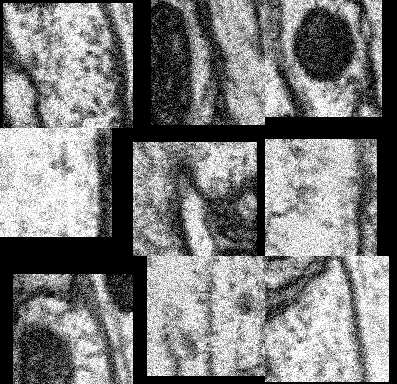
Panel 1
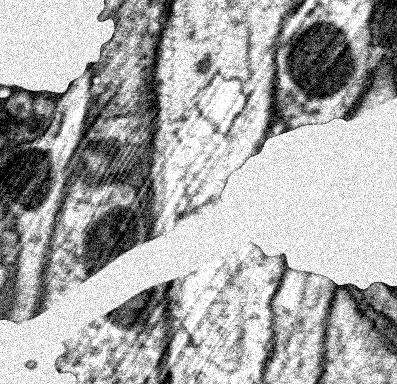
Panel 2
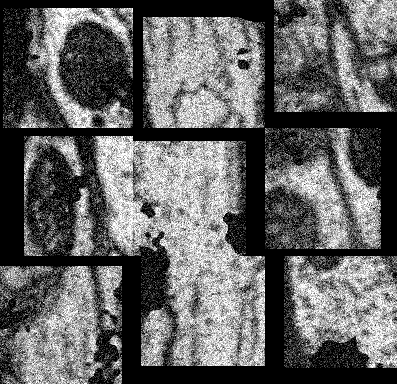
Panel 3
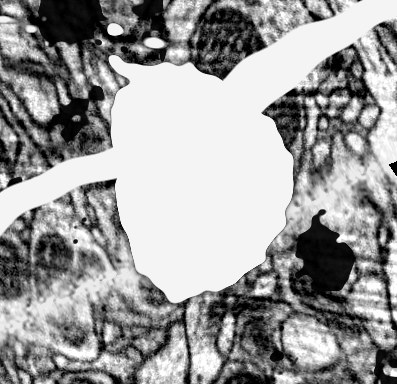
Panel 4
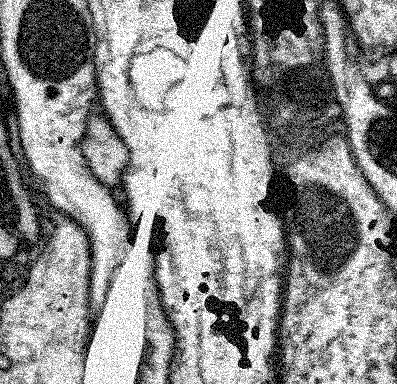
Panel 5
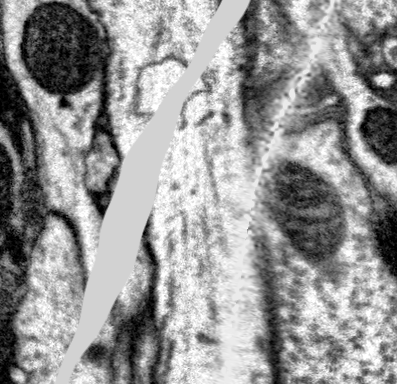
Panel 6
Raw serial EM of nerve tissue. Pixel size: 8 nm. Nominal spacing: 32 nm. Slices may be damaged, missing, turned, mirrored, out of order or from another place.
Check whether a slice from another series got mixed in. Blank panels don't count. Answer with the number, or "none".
4

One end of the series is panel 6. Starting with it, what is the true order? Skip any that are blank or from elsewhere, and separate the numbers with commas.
6, 5, 3, 2, 1

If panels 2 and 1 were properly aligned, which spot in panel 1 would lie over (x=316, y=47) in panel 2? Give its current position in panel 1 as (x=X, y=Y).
(x=328, y=30)

